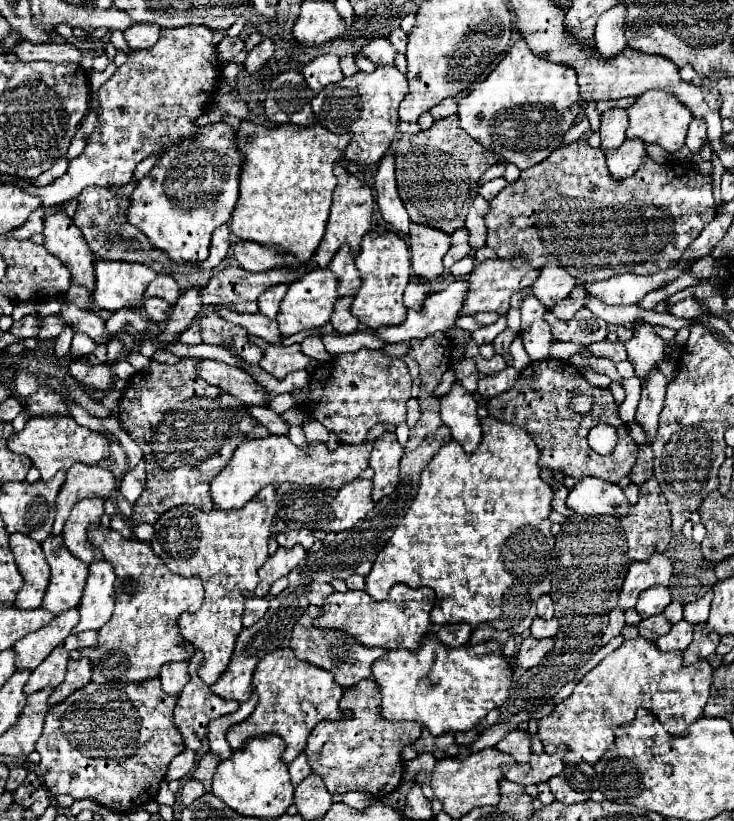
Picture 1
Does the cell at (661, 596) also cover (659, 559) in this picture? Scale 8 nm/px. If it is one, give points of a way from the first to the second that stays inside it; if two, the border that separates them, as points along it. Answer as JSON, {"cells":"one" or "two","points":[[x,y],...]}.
{"cells":"two","points":[[635,608],[635,605],[638,603],[639,597],[643,594],[643,591],[650,590],[650,588],[654,586],[669,586]]}

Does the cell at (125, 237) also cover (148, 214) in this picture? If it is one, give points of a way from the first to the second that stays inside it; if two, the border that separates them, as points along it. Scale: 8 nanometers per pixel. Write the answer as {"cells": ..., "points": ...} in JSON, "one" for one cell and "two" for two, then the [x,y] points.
{"cells":"two","points":[[131,196],[130,207],[127,213],[128,222],[147,237],[152,250],[163,251],[173,263],[177,263]]}

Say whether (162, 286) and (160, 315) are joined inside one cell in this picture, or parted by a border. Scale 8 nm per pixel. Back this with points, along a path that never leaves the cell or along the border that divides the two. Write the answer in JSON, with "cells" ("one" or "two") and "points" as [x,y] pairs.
{"cells":"two","points":[[142,307],[144,306],[144,302],[147,299],[150,299],[151,297],[158,297],[164,299],[165,301],[168,301],[172,306]]}

